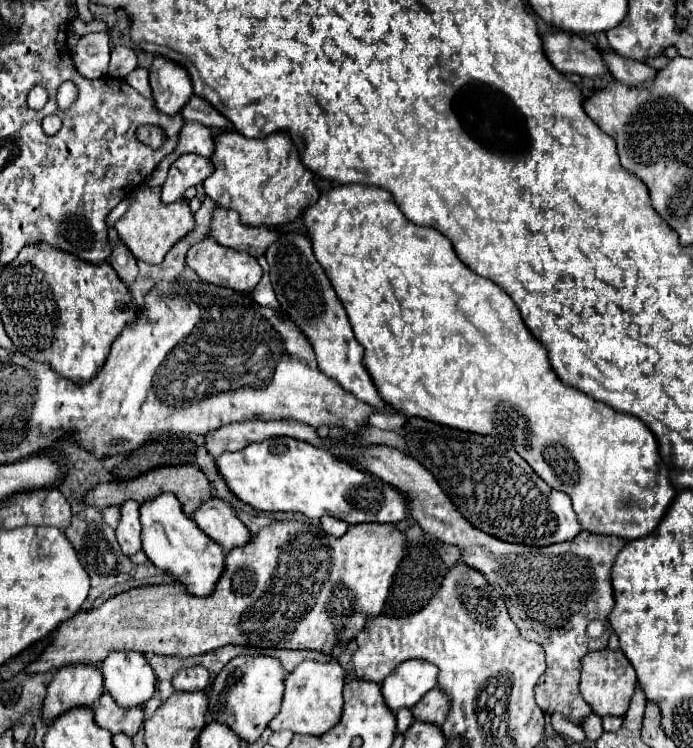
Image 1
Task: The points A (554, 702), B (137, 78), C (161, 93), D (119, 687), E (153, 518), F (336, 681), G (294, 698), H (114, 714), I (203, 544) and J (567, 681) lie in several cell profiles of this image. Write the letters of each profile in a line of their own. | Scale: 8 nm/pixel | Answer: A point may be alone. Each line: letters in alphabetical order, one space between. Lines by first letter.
A J
B
C
D
E I
F G
H

